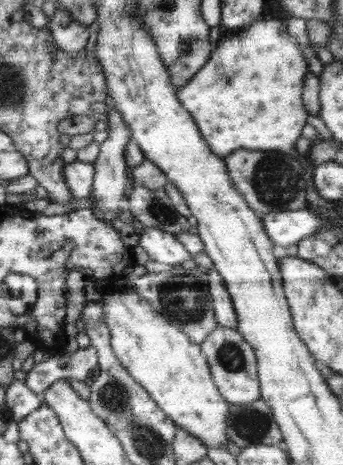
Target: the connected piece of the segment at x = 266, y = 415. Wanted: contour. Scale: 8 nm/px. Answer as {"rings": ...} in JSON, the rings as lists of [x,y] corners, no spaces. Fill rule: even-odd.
{"rings":[[[259,398],[249,404],[229,403],[226,433],[241,449],[251,444],[282,445],[282,434],[267,403]]]}

